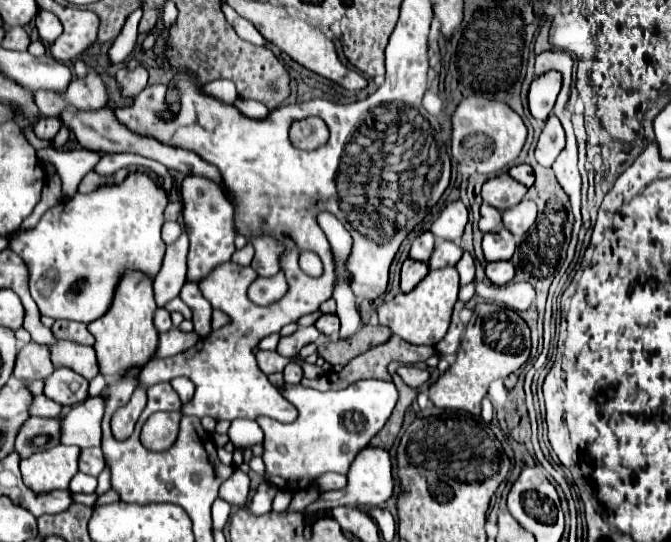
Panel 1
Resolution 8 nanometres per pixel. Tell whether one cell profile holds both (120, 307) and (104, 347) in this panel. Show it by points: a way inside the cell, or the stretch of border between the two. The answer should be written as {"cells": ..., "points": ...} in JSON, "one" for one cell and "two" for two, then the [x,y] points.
{"cells":"one","points":[[120,337]]}

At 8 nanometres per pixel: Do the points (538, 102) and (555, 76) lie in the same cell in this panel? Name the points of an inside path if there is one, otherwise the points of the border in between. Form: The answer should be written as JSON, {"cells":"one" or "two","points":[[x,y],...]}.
{"cells":"one","points":[[545,89]]}

